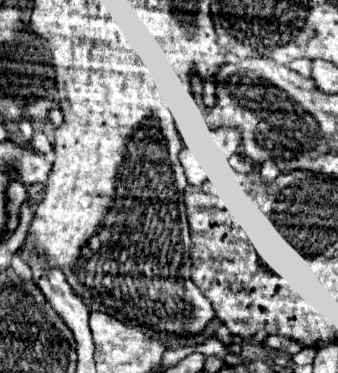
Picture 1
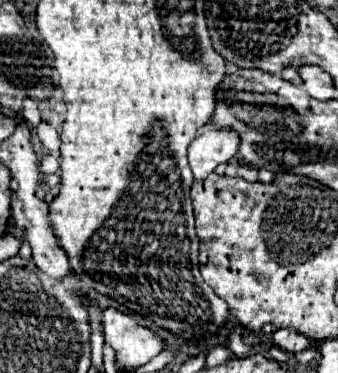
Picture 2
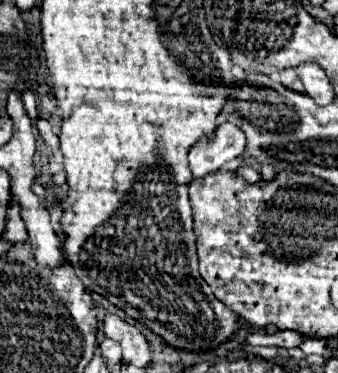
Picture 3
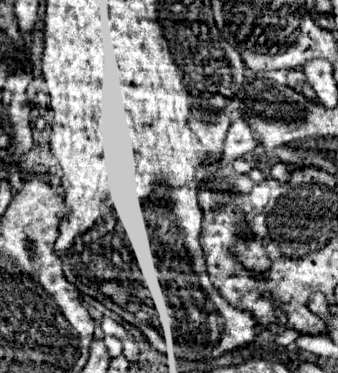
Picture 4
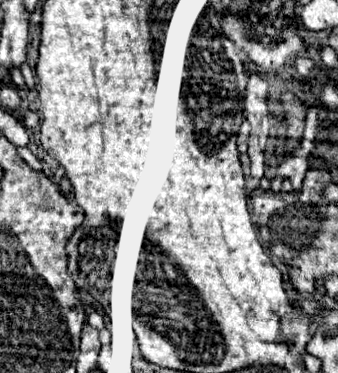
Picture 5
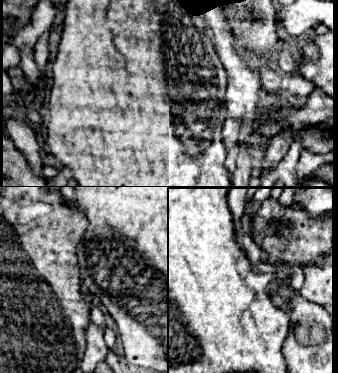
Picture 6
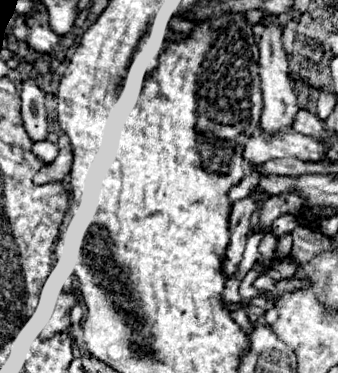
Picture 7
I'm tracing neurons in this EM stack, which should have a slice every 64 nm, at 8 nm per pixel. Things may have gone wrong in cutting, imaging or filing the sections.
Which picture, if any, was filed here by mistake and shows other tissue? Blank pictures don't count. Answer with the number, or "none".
none

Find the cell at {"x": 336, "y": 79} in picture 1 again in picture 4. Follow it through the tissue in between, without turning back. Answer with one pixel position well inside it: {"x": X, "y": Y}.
{"x": 320, "y": 74}

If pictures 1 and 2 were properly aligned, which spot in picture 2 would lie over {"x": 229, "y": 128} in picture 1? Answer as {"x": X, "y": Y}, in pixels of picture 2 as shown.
{"x": 219, "y": 136}

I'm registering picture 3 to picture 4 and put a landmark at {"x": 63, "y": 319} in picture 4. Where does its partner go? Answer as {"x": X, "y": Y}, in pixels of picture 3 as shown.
{"x": 70, "y": 318}

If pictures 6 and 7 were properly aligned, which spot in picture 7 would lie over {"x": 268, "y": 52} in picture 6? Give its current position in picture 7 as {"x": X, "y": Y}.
{"x": 315, "y": 94}

